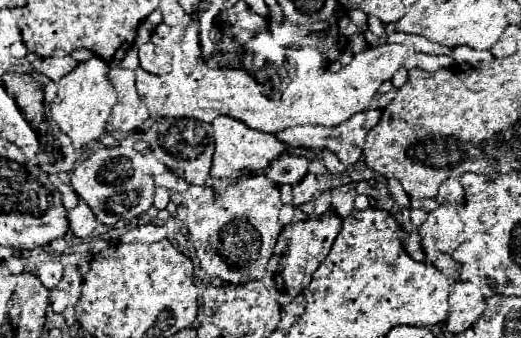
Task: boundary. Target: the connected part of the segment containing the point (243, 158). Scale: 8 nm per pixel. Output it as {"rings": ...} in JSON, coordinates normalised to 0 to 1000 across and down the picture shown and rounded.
{"rings":[[[417,343],[405,361],[405,402],[413,420],[413,456],[409,456],[409,491],[405,491],[409,527],[451,527],[459,515],[493,509],[516,491],[543,444],[543,426],[532,414],[528,396],[482,385],[443,343]]]}

